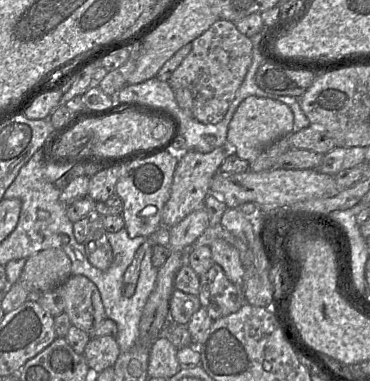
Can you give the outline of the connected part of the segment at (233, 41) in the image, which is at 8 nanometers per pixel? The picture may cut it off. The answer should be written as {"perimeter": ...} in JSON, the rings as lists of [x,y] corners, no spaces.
{"perimeter":[[[219,19],[192,43],[192,50],[173,72],[169,85],[174,89],[188,88],[194,99],[191,115],[202,124],[217,124],[222,121],[235,98],[252,62],[252,41],[240,33],[234,22]]]}

